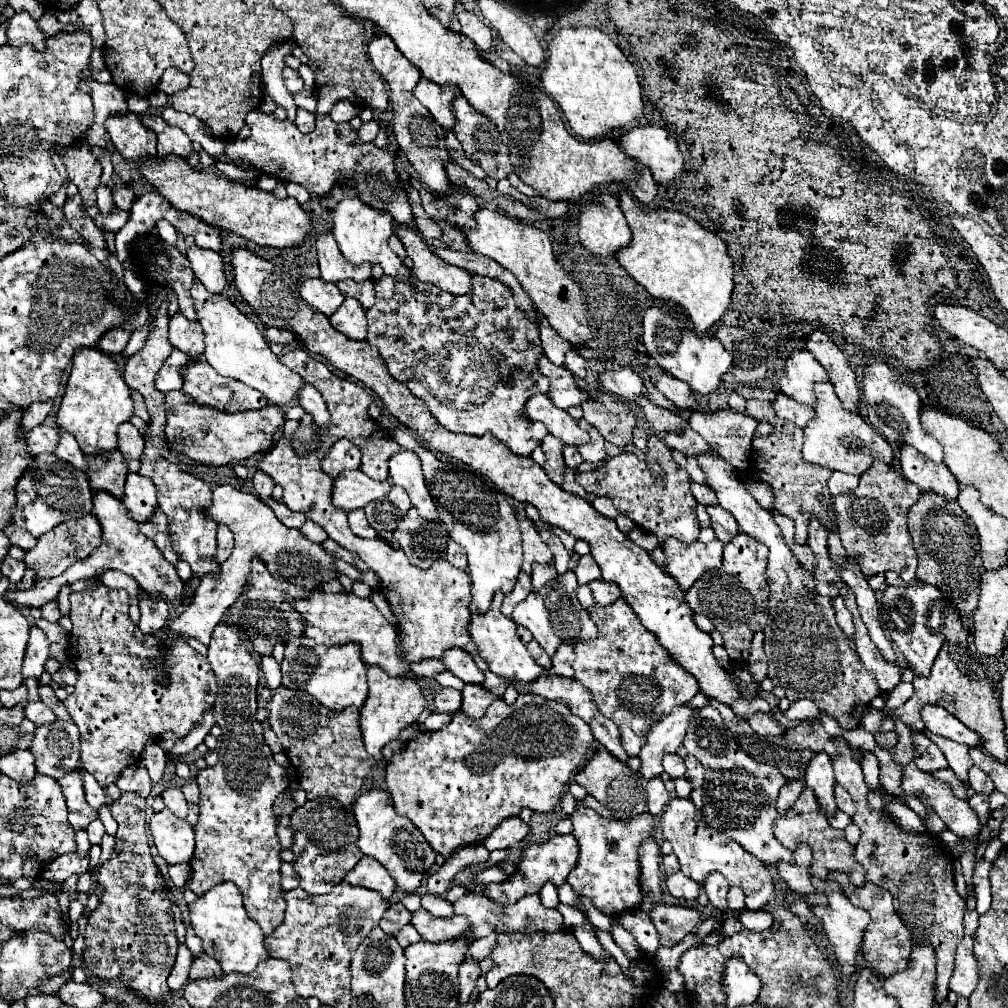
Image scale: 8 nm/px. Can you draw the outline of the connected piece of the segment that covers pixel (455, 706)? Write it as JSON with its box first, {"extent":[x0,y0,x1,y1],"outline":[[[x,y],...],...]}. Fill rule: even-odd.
{"extent":[435,687,462,714],"outline":[[[443,687],[435,694],[435,710],[440,713],[453,714],[461,708],[462,693],[455,688]]]}

